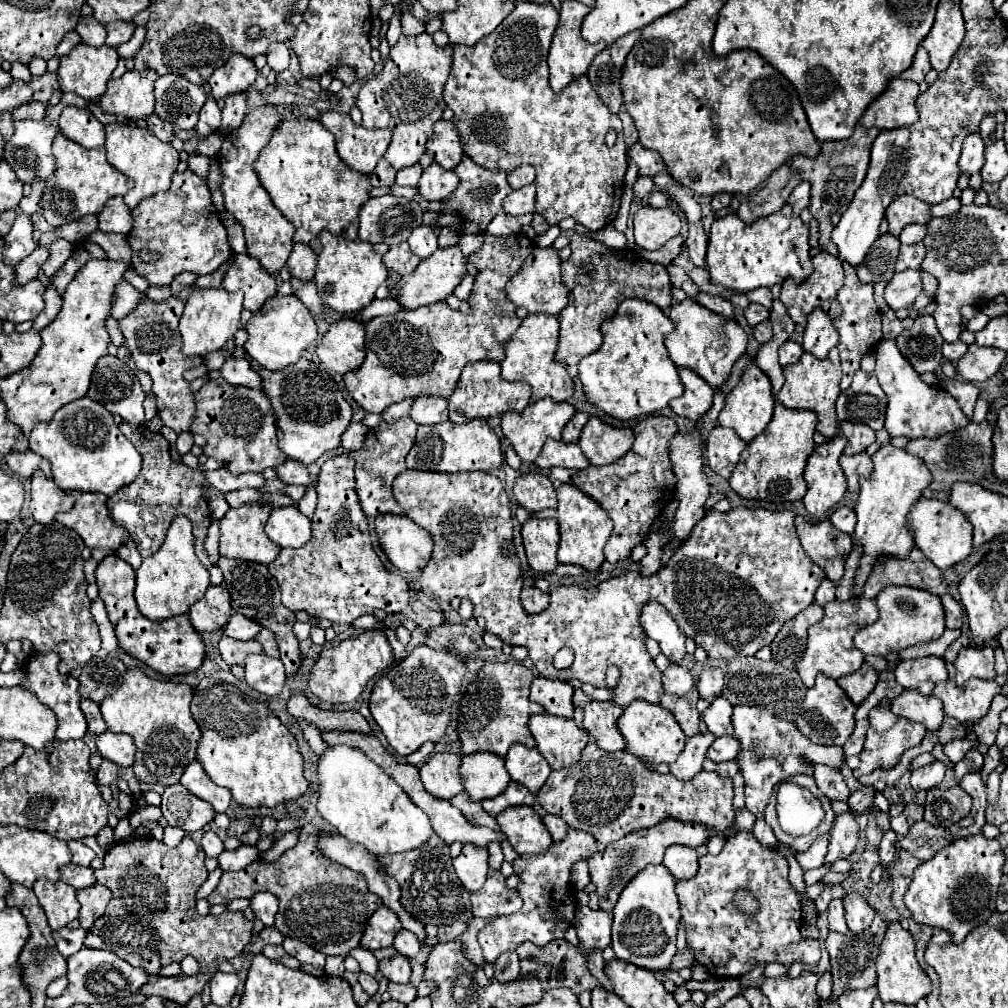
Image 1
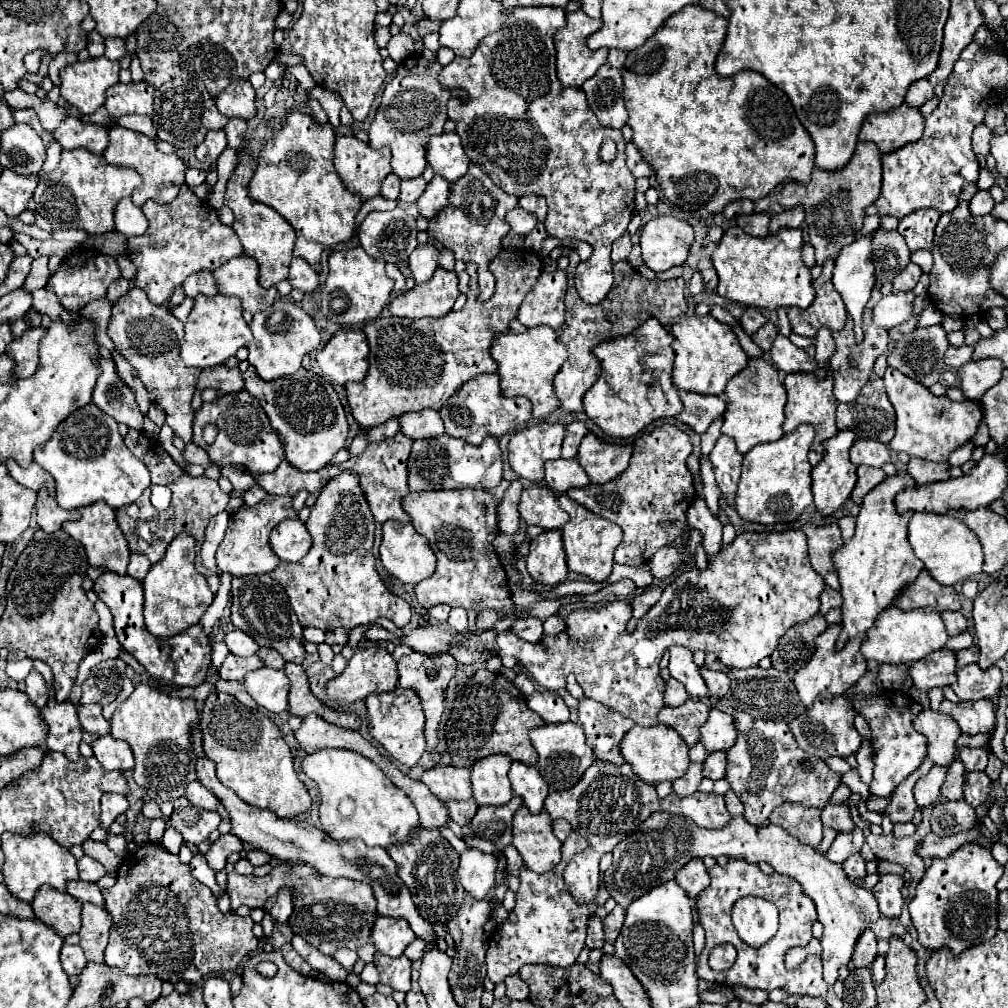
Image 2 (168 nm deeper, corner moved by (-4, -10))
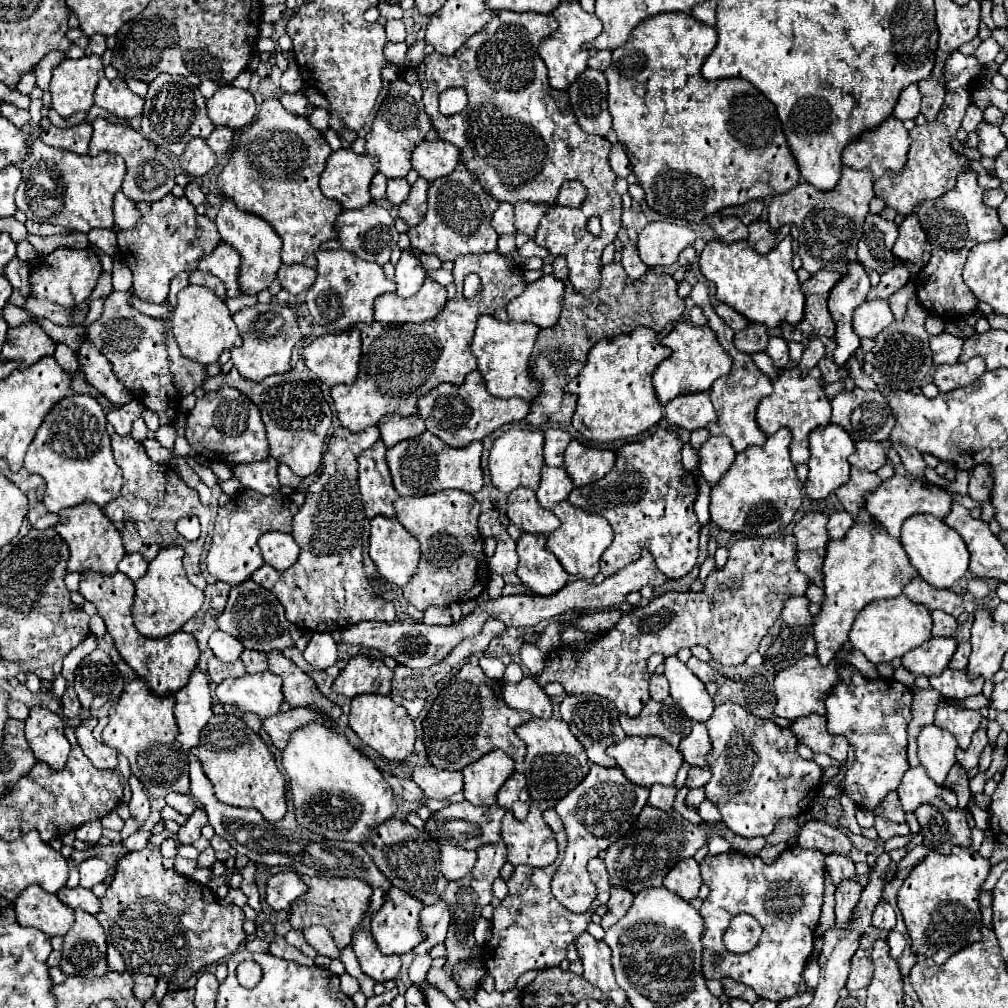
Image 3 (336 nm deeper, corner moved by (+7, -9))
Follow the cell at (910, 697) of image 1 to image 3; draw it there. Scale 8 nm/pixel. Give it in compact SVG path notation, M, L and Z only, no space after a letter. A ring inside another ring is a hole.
M932 726L922 728L918 736L918 758L926 768L928 776L936 782L936 786L944 788L950 768L956 764L956 740L946 730Z

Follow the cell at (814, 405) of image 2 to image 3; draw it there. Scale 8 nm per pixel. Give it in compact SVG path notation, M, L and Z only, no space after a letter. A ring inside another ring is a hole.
M786 368L774 382L774 392L770 396L766 396L760 406L758 406L758 414L756 414L756 422L760 426L760 430L766 436L772 436L778 428L790 428L792 432L792 444L790 444L790 454L792 454L792 462L798 464L806 464L810 458L810 450L808 450L808 434L818 428L818 426L826 426L830 422L830 398L824 392L824 386L820 380L814 380L812 376L802 376L800 368Z

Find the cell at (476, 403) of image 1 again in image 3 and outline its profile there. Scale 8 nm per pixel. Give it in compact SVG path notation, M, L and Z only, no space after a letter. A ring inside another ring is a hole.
M478 370L470 372L462 386L440 384L418 400L418 416L424 418L426 430L430 430L434 436L444 440L452 448L464 448L474 440L482 440L504 424L524 420L528 412L530 412L530 404L522 398L502 400L488 394L484 386L484 378L480 376Z

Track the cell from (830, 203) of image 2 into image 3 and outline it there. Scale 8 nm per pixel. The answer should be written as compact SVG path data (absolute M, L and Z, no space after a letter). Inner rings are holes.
M844 166L842 178L836 190L832 192L820 192L814 186L808 186L808 182L800 182L790 192L770 198L768 224L772 232L780 230L784 224L798 226L800 230L798 254L802 258L802 268L806 268L810 274L816 274L818 270L846 274L848 264L858 262L856 248L862 236L862 224L868 214L868 204L872 198L874 198L872 172L848 170L848 166Z

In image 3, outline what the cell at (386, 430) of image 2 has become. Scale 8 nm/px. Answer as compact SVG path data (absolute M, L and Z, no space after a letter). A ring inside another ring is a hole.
M336 428L322 460L322 472L308 486L306 500L292 520L292 536L300 546L298 562L286 572L264 564L252 580L276 594L286 618L302 630L334 632L362 620L394 622L394 604L378 598L362 566L362 520L364 506L358 490L358 454L380 440L378 428L362 432Z

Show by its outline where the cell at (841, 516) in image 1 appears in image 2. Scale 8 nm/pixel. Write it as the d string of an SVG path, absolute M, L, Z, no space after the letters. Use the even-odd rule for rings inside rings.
M851 515L843 517L843 519L839 521L839 529L841 529L841 535L843 535L845 541L851 539L851 537L855 535L855 517L851 517Z

